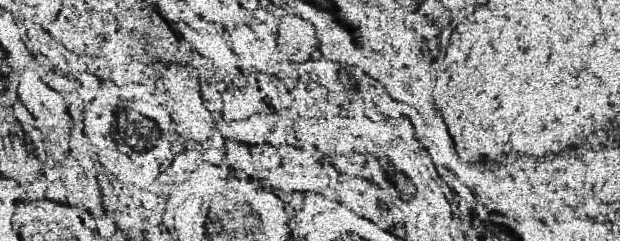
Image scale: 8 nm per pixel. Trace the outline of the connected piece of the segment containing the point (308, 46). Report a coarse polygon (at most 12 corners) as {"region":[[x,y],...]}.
{"region":[[290,16],[278,24],[288,62],[306,62],[316,46],[310,22]]}

